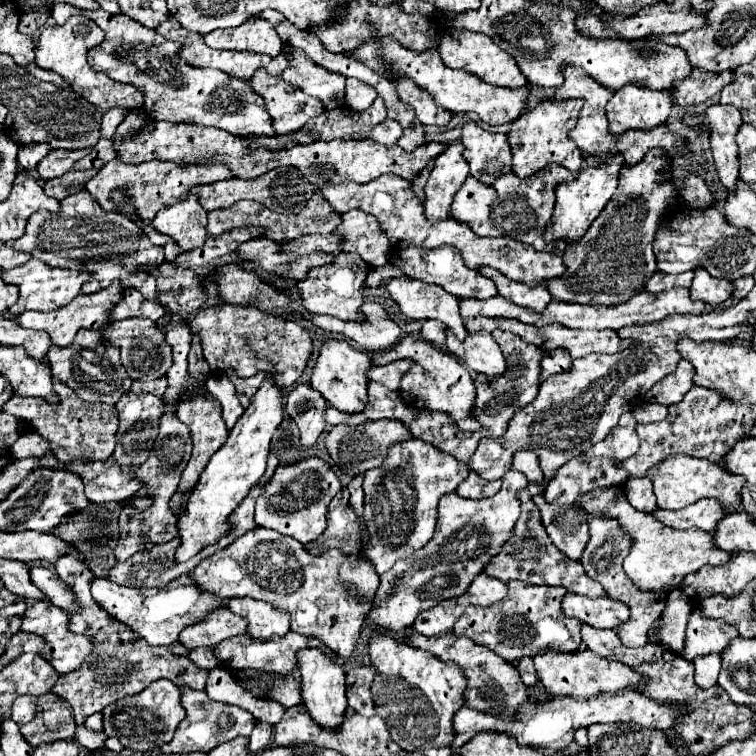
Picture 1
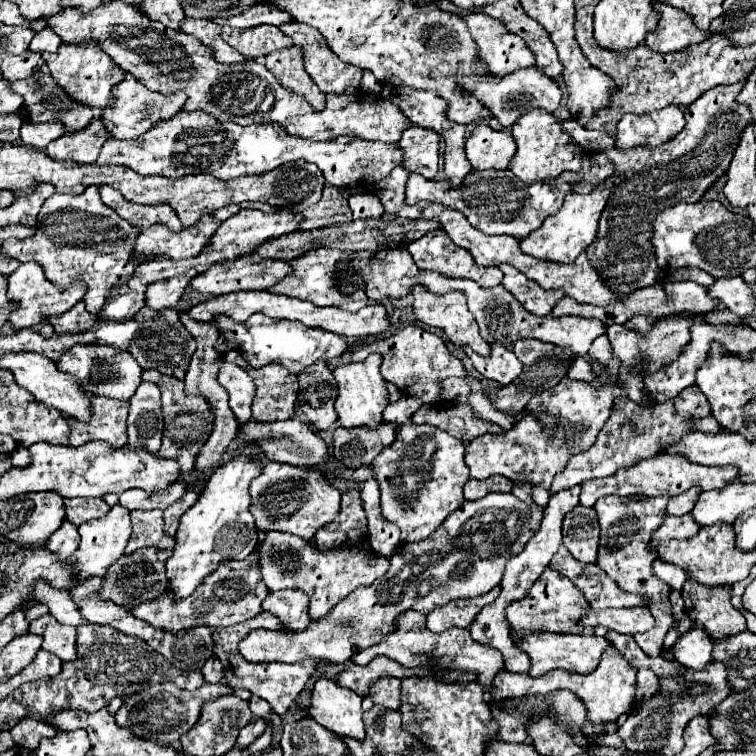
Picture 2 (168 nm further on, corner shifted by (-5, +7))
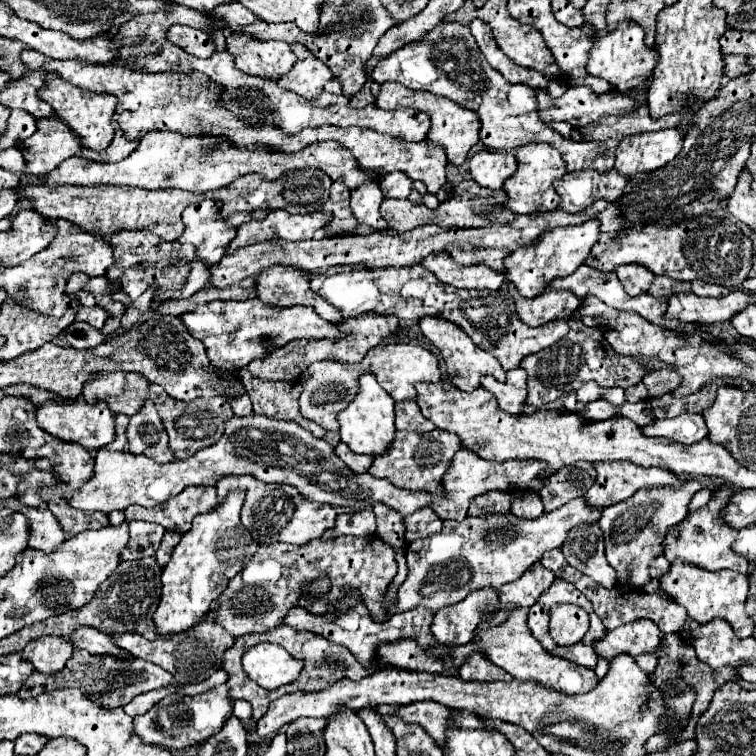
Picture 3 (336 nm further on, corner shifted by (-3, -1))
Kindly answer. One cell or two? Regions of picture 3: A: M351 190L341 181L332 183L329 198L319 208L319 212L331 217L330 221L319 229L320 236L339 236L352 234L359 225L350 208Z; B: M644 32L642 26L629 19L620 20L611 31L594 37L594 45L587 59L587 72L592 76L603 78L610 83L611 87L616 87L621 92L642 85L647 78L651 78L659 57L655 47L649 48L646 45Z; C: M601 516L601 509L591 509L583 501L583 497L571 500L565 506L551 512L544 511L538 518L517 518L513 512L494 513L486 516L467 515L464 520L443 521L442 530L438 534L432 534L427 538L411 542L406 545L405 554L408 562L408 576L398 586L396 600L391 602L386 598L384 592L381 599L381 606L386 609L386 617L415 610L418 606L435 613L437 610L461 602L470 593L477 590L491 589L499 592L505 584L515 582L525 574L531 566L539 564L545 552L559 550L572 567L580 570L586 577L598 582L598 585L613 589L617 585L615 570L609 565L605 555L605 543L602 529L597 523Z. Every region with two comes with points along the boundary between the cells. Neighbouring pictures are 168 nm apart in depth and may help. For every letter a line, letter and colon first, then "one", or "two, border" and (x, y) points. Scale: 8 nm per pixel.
A: one
B: one
C: two, border (596, 522), (584, 522), (576, 525), (567, 533), (565, 540), (558, 549)

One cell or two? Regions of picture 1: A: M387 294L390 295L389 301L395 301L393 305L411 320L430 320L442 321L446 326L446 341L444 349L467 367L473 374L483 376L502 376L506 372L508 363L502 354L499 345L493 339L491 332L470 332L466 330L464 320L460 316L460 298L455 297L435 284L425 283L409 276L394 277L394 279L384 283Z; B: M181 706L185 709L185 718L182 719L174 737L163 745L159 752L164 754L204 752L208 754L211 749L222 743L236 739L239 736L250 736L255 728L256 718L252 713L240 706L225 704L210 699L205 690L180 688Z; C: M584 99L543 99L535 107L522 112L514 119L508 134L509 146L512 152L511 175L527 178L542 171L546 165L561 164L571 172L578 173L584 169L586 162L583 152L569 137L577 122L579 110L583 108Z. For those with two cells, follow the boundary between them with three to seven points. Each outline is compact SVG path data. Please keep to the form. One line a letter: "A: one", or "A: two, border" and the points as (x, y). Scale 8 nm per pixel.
A: two, border (446, 328), (460, 339), (468, 331)
B: one
C: one

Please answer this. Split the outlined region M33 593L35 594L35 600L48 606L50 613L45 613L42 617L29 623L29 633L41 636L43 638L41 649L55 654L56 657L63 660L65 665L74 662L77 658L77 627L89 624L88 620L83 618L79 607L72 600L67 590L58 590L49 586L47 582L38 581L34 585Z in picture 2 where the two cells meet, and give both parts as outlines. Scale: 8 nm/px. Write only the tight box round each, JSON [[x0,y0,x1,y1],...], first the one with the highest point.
[[33,581,89,628],[29,613,77,665]]

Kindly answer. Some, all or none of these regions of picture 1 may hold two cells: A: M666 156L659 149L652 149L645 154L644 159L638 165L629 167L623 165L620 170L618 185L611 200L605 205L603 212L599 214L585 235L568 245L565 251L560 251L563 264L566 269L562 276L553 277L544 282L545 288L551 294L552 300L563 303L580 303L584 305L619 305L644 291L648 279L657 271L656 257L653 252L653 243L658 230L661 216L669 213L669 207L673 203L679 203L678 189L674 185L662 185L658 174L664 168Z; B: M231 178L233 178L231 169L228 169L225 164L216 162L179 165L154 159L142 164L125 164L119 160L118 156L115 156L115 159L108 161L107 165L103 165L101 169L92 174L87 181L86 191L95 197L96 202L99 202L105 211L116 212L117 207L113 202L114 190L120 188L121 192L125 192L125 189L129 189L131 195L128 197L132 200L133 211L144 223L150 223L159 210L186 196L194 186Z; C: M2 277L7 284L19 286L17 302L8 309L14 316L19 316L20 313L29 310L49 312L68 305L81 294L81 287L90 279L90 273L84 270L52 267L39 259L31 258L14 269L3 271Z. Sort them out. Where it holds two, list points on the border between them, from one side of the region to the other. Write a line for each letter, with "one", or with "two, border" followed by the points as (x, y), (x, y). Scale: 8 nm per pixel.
A: one
B: one
C: one

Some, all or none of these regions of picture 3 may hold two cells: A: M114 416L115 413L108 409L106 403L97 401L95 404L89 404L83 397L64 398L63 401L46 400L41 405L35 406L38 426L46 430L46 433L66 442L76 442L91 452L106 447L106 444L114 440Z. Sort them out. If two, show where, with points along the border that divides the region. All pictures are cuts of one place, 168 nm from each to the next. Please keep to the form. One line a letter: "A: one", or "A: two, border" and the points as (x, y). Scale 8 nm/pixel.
A: one

